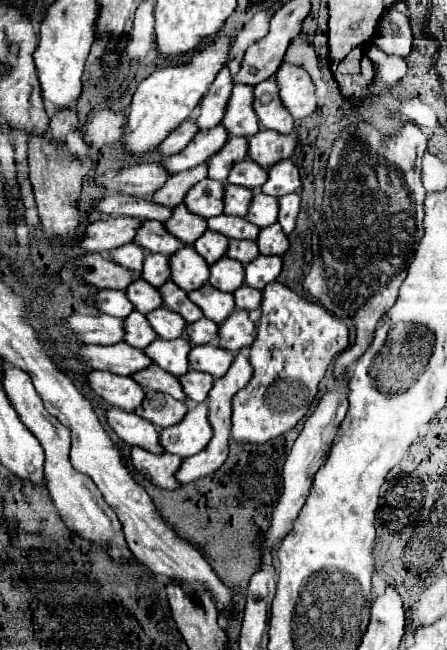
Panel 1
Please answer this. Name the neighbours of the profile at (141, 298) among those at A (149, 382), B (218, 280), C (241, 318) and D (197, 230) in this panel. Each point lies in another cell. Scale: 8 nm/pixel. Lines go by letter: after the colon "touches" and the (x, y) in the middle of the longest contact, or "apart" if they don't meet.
A: apart
B: apart
C: apart
D: apart

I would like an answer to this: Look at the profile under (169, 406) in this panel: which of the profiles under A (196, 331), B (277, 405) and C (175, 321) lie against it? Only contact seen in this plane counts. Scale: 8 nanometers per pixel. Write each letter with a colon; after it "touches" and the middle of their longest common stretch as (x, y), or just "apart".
A: apart
B: apart
C: apart

